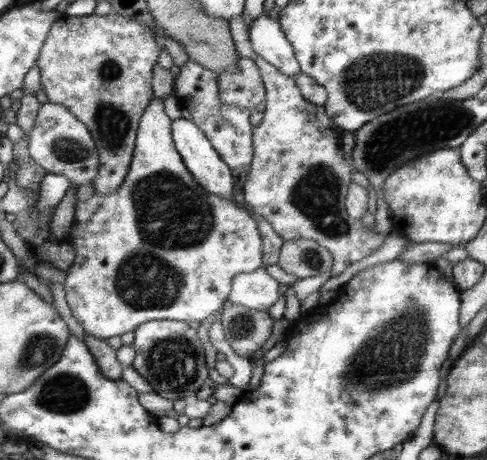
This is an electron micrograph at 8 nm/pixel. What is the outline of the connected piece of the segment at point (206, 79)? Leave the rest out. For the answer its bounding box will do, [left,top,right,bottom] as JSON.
[173,59,254,209]

